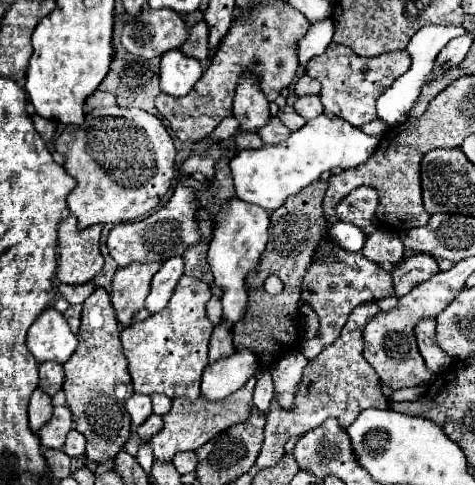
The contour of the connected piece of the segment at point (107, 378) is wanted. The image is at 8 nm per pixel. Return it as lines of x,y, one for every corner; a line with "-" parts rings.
95,289
83,303
81,329
77,333
79,345
75,355
71,355
71,359
63,365
63,391
67,397
67,407
73,411
75,429
87,439
85,457
97,465
115,459
115,455
131,437
131,419
125,409
125,401
133,395
133,387
117,327
119,325
107,291

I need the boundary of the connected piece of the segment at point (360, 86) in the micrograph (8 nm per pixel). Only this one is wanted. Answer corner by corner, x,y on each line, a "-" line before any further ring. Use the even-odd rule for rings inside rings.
331,43
323,55
315,57
307,65
307,75
321,81
321,102
325,115
339,115
347,123
363,125
375,119
375,101
383,95
393,81
409,69
407,51
389,51
379,57
359,57
351,47

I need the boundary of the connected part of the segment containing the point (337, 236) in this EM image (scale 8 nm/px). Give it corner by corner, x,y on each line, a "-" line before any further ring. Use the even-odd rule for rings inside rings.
343,221
329,227
329,235
333,235
333,245
343,247
345,251
361,251
361,247
365,245
365,239
367,239
367,235
361,233
361,229
357,225
343,223

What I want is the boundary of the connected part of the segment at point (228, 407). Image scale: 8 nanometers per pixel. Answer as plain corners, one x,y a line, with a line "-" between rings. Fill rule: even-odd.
257,377
249,379
249,383
245,383
245,387
237,389
237,393
229,395
229,399
221,399
221,403
205,403
205,399
201,399
201,397
195,401
173,399
171,411
167,415
163,415
163,421
165,421
163,431
159,431
149,441
149,447
155,453
155,459
171,461
177,451
195,451
201,445
205,445
207,441
211,441
217,433
229,429
235,423
245,421
249,417
251,409
255,407
255,403
253,403
255,383
257,383

